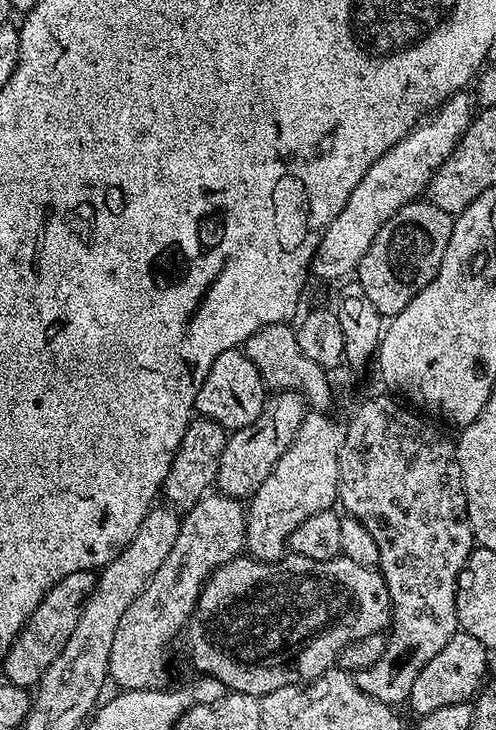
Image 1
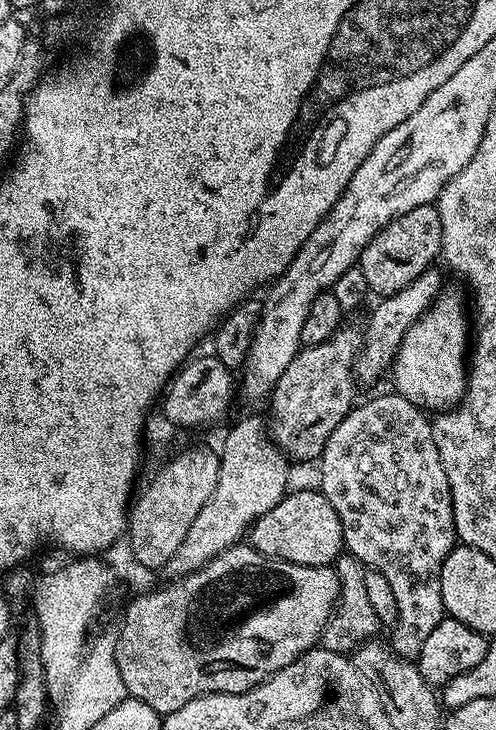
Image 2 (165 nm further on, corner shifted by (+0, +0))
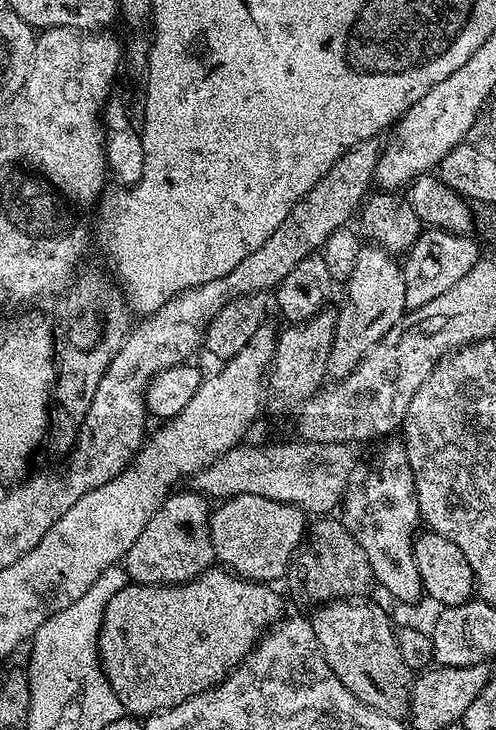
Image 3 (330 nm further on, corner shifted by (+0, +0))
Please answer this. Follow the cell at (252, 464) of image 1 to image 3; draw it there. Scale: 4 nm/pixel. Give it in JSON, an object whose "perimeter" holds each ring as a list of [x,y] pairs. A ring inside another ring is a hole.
{"perimeter":[[[361,247],[354,272],[346,283],[348,301],[339,305],[334,330],[334,346],[330,350],[328,376],[349,376],[364,355],[406,315],[406,278],[401,261],[385,248]]]}

